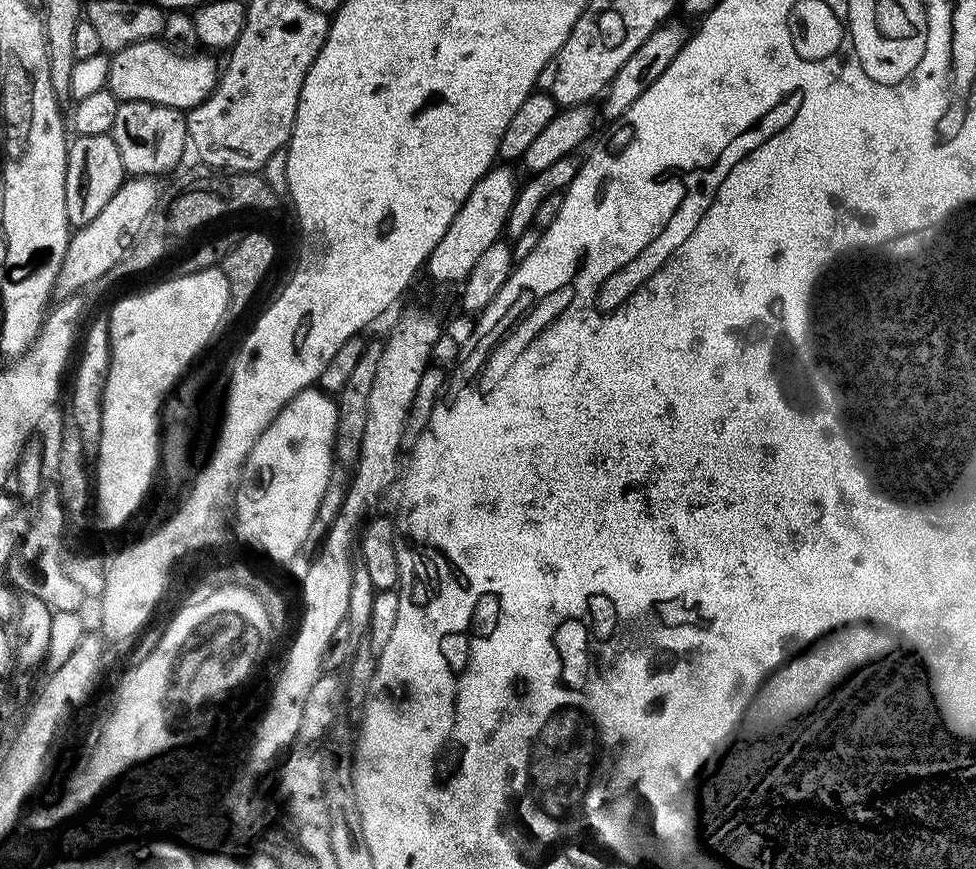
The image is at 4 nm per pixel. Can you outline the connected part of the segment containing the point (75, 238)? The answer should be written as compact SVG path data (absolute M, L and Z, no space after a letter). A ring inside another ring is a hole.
M152 178L125 179L123 186L114 194L114 198L110 198L110 202L102 206L98 218L71 233L64 264L60 267L60 277L56 279L55 291L61 297L79 293L81 291L79 288L87 289L94 283L98 275L97 269L103 270L117 263L117 254L125 252L131 246L132 239L141 228L141 223L157 211L156 199L159 198L160 192L156 189L156 183L157 181ZM131 216L130 224L124 224Z

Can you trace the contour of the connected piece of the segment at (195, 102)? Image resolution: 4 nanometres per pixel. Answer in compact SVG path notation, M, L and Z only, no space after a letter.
M159 39L140 40L137 44L126 46L126 50L115 53L108 61L108 91L116 95L117 101L145 100L151 104L161 104L167 108L191 110L197 108L213 90L218 79L218 64L211 60L211 55L196 56L175 51Z

